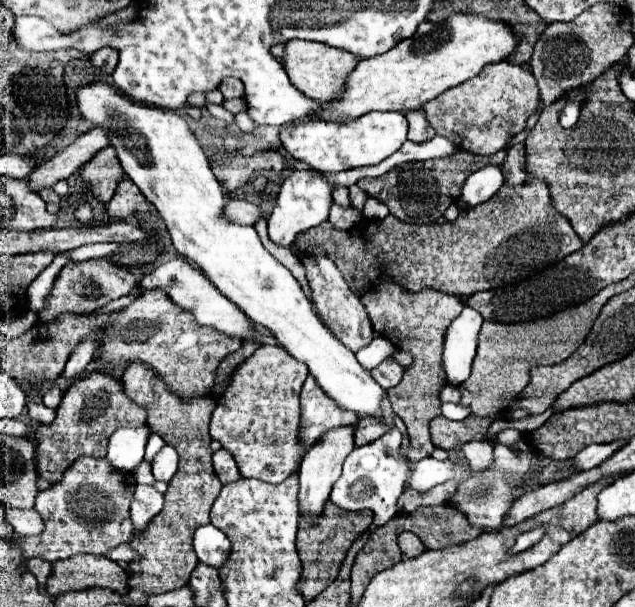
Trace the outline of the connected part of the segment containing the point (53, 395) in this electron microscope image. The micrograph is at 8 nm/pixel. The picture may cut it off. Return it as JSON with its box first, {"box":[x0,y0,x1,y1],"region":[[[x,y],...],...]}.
{"box":[44,386,62,408],"region":[[[52,386],[46,394],[44,394],[44,404],[48,406],[48,408],[58,408],[58,404],[60,404],[60,400],[62,400],[62,392],[60,392],[60,388],[58,386]]]}

